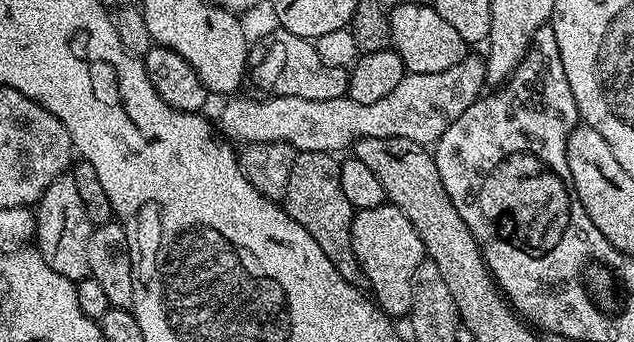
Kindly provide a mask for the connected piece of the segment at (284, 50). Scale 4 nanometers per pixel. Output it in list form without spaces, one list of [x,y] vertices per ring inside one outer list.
[[[284,28],[262,37],[251,44],[246,59],[245,80],[263,98],[295,97],[296,99],[340,99],[347,96],[350,75],[340,67],[328,67],[320,55],[316,55],[313,40],[292,35]]]

